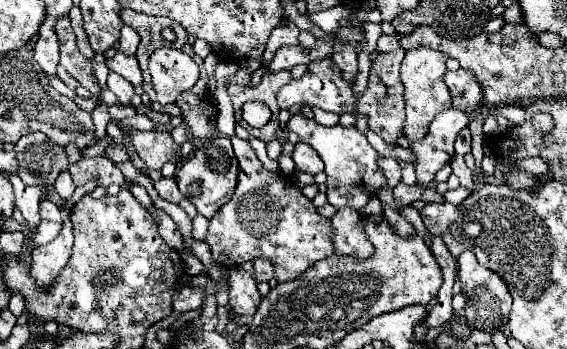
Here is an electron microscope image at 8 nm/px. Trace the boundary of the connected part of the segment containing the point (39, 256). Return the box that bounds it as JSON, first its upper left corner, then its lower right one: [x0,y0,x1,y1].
[32,212,74,288]

